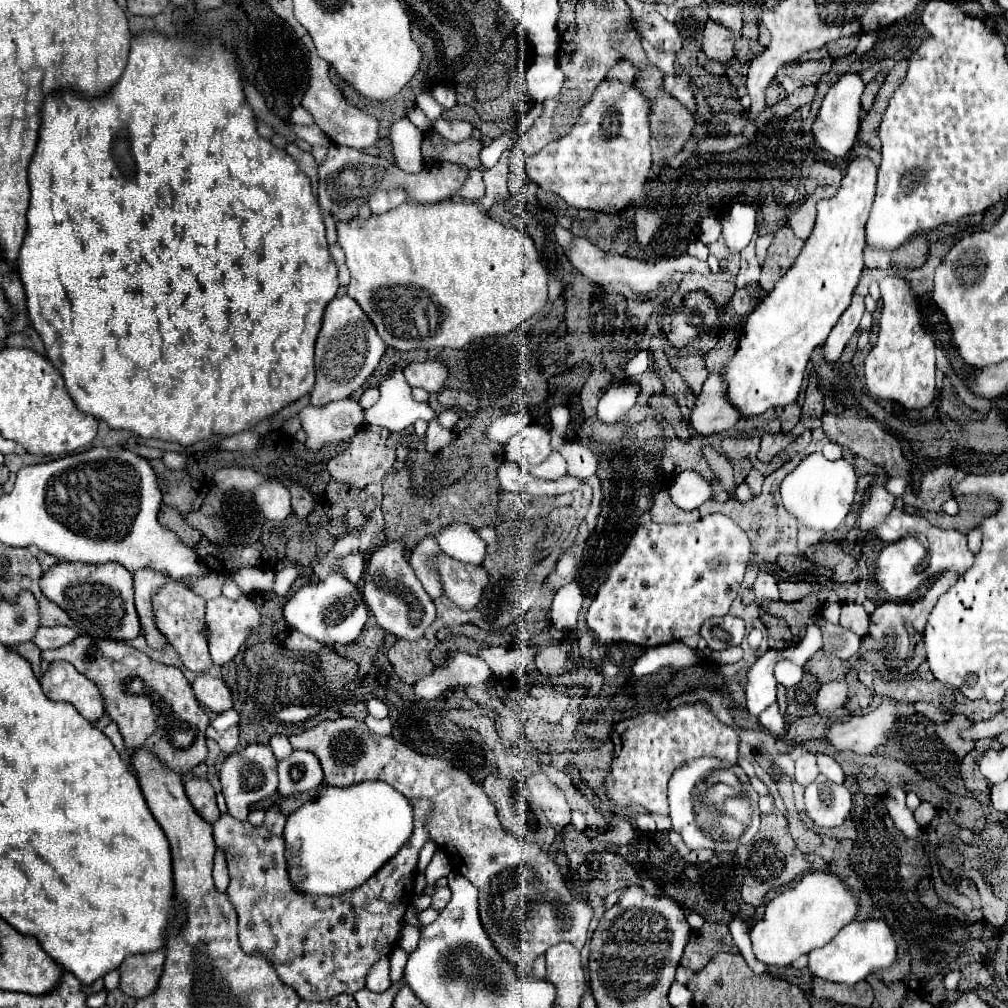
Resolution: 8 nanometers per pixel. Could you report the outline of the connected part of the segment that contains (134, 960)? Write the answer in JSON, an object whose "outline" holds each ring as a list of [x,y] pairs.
{"outline":[[[165,951],[147,953],[147,955],[131,955],[121,965],[121,981],[119,989],[135,999],[143,999],[157,989],[165,963]]]}

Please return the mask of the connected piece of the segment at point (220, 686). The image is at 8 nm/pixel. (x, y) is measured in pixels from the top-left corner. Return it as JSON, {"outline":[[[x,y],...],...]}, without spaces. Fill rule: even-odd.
{"outline":[[[199,675],[193,683],[193,693],[201,705],[209,707],[211,711],[223,713],[233,707],[231,691],[223,679],[215,679],[211,675]]]}

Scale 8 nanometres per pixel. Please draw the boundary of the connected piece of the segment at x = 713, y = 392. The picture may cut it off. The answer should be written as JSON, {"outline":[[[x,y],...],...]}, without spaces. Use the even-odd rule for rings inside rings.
{"outline":[[[711,373],[703,383],[701,393],[695,399],[695,407],[689,417],[693,433],[709,437],[713,433],[727,433],[741,419],[735,407],[725,399],[725,383],[719,373]]]}

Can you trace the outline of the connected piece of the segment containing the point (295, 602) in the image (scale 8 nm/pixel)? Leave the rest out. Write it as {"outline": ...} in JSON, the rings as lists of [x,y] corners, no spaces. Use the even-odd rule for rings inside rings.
{"outline":[[[333,569],[327,579],[317,585],[303,585],[283,607],[285,621],[319,643],[353,643],[367,623],[367,605],[357,585],[353,585],[339,569]]]}

